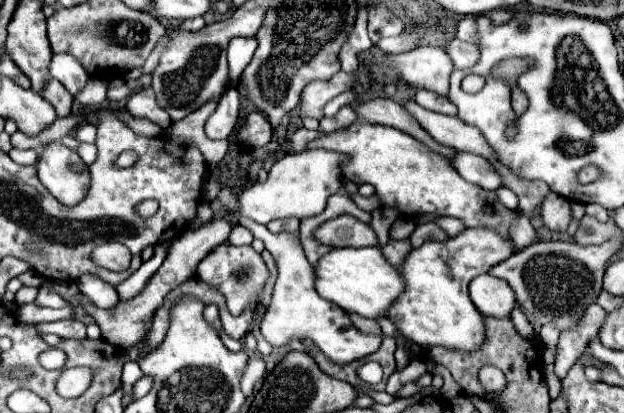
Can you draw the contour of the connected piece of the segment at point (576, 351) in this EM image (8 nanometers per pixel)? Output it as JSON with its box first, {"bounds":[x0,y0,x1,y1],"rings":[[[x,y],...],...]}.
{"bounds":[554,304,606,380],"rings":[[[592,304],[588,306],[588,312],[584,314],[580,326],[574,328],[574,332],[560,334],[560,342],[556,348],[556,362],[554,362],[554,370],[560,380],[568,374],[570,366],[584,354],[586,346],[594,338],[598,338],[604,320],[606,320],[606,310],[600,308],[598,304]]]}

